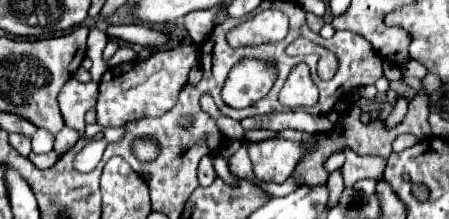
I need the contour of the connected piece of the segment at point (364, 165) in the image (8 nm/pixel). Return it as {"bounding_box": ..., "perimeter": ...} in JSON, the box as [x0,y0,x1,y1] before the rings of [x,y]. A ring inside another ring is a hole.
{"bounding_box":[341,149,385,187],"perimeter":[[[345,149],[347,161],[341,169],[343,173],[344,185],[353,187],[357,181],[361,179],[379,179],[379,175],[383,175],[385,171],[385,159],[383,157],[359,157],[357,153],[353,153],[351,149]]]}

